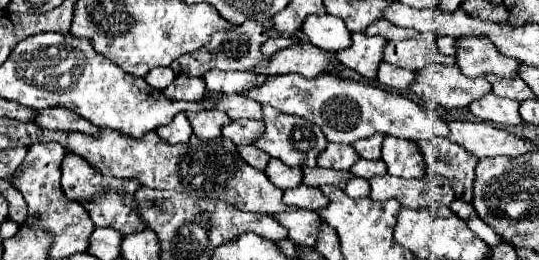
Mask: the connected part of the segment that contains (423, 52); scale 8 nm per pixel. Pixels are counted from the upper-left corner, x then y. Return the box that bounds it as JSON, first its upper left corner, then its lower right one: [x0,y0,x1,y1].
[383,33,455,71]

